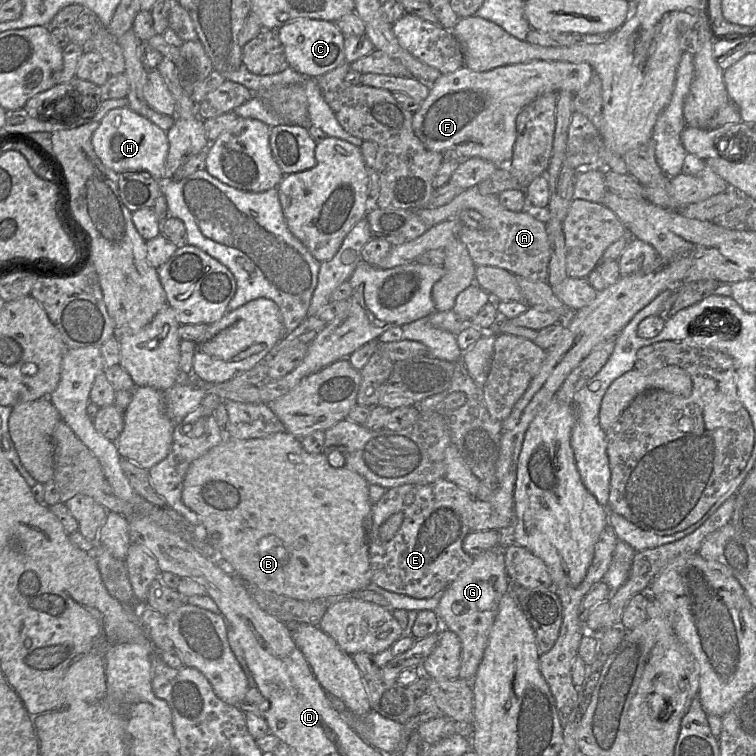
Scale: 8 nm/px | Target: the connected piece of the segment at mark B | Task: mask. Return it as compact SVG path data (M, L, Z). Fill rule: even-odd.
M278 432L257 439L227 438L190 465L184 479L182 500L194 511L210 537L218 558L237 578L263 590L297 600L366 589L371 582L369 547L372 530L370 484L349 468L335 468L322 452L307 452L301 439Z

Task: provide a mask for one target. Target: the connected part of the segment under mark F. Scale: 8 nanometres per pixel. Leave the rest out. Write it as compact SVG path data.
M533 60L484 72L473 71L463 66L452 73L440 75L430 85L428 96L413 114L413 131L428 150L442 153L447 149L453 149L463 159L479 157L494 163L497 167L502 167L507 165L512 158L517 135L516 119L521 110L547 92L569 91L575 95L588 85L592 75L592 67L585 62Z

